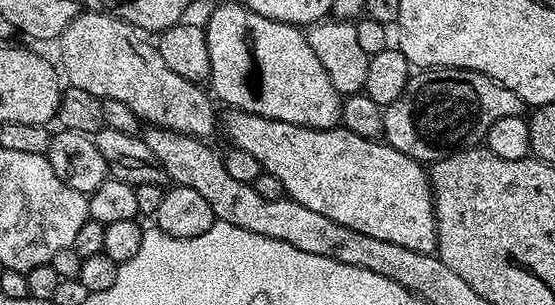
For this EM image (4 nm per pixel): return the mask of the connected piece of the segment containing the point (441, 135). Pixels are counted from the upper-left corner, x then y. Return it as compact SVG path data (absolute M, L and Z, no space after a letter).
M424 69L412 72L409 83L393 103L389 103L383 110L385 127L382 140L392 145L397 151L409 155L420 163L434 163L445 159L456 149L476 148L486 138L487 132L497 119L506 116L517 116L524 112L523 100L509 87L481 75L477 71L468 69Z

